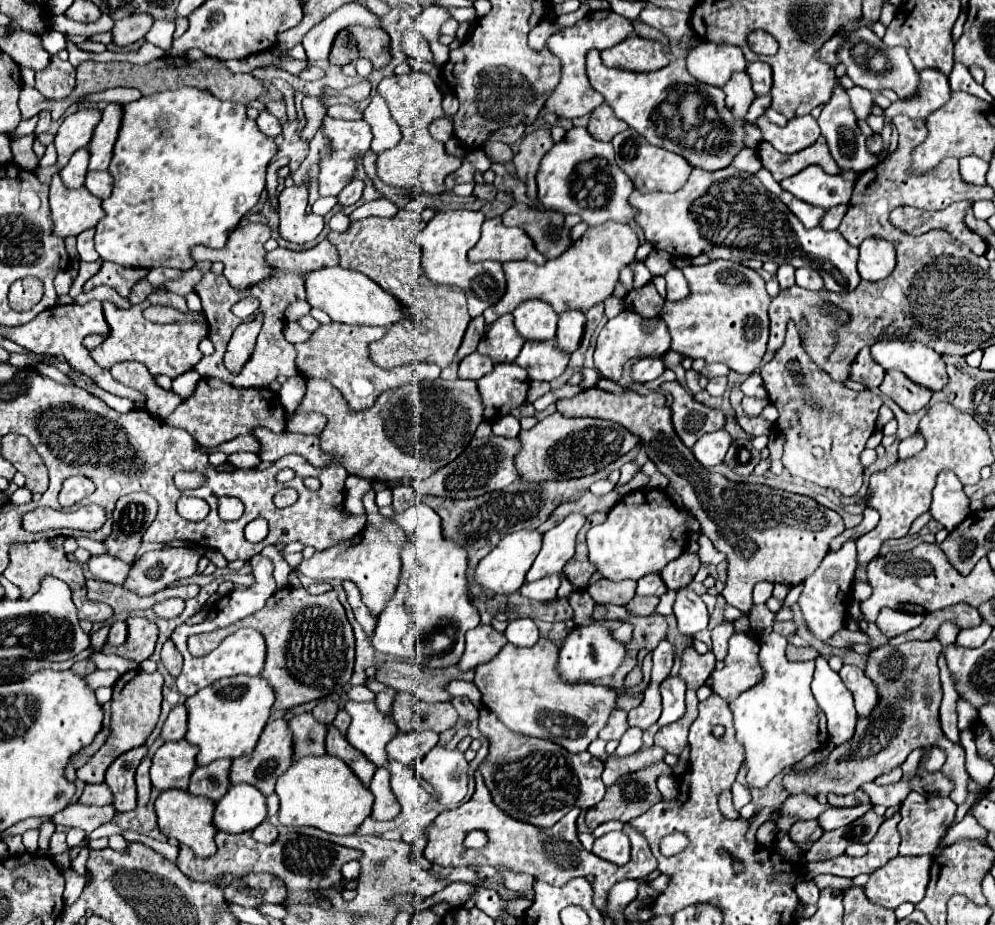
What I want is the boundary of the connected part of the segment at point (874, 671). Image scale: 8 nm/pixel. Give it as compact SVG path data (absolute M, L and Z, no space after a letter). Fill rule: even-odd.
M911 640L911 642L903 642L899 646L877 646L867 662L867 676L871 680L875 680L875 684L879 686L879 694L883 698L883 702L879 702L879 708L875 708L875 714L871 714L871 718L861 718L857 722L855 734L851 738L851 742L837 746L829 760L825 764L821 764L817 770L811 770L809 774L797 774L797 772L789 772L783 776L783 786L789 794L809 794L809 796L817 796L821 794L851 794L855 792L861 784L865 782L873 782L877 776L891 772L893 768L901 766L905 762L905 758L909 756L911 750L921 748L921 746L929 746L929 744L937 744L943 748L946 754L946 762L941 768L941 772L945 778L949 778L953 782L953 788L949 798L955 804L963 804L969 796L969 772L965 768L965 750L959 744L953 744L951 740L945 738L941 724L939 724L939 704L941 704L941 682L939 682L939 668L937 668L937 658L941 654L941 644L937 640L929 640L929 642L921 642L921 640ZM899 678L903 678L903 682L911 682L911 694L907 694L907 698L903 698L903 694L899 696L899 704L893 704L893 692L887 690L887 682L899 682Z

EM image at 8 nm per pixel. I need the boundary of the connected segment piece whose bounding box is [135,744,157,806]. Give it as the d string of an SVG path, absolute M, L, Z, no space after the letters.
M155 744L149 748L149 754L141 760L137 774L135 774L135 784L137 784L137 806L145 806L149 802L149 794L151 794L151 780L149 780L149 766L151 766L151 758L155 752Z

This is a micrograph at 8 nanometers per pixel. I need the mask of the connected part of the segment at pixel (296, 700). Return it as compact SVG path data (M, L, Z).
M283 588L277 590L263 610L207 634L195 634L189 638L189 652L193 656L205 656L215 650L221 640L233 634L237 628L255 628L267 642L267 660L261 676L269 682L275 692L275 708L291 710L311 700L325 698L341 690L351 674L355 662L355 638L351 624L345 616L343 606L337 600L337 592L329 590L319 596L311 596L305 588Z

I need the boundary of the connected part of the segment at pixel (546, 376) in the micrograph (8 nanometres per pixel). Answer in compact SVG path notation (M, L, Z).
M553 340L551 342L525 342L515 362L527 370L529 380L549 382L565 372L569 356L555 352Z

